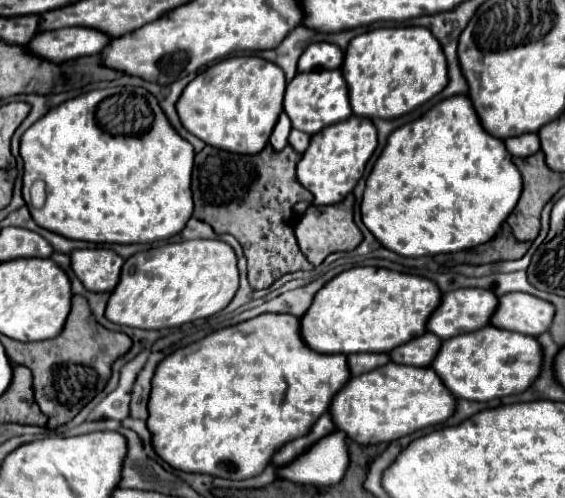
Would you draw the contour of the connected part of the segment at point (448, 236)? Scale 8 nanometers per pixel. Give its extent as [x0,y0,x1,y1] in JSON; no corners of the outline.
[362,96,522,256]

